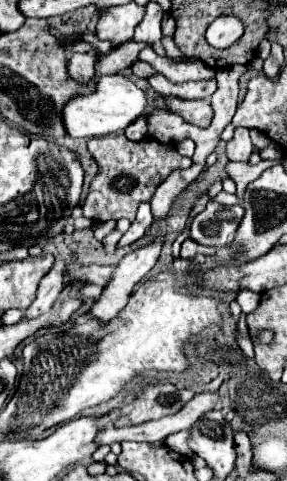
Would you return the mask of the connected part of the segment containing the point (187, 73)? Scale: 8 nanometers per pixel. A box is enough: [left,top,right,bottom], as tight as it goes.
[140,47,214,83]

